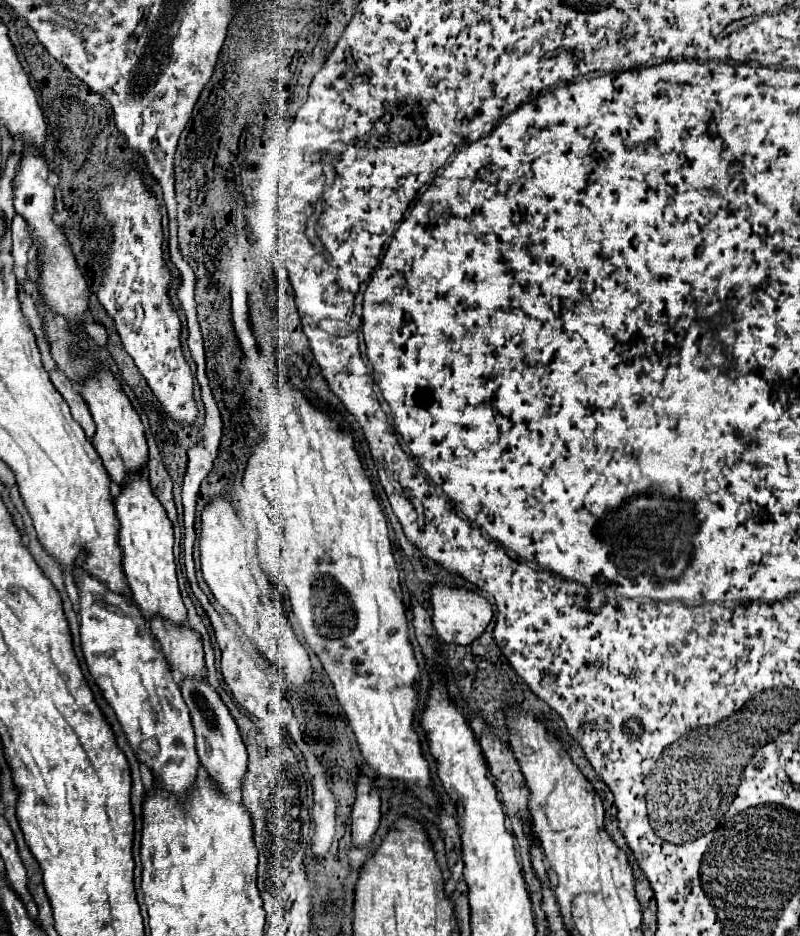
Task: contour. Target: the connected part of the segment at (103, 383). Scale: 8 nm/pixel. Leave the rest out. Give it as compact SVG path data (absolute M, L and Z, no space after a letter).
M97 368L95 378L83 382L81 394L83 394L83 398L91 410L91 416L95 420L95 426L97 426L95 436L93 436L93 446L95 446L97 454L101 456L103 466L107 468L113 484L117 488L121 488L121 484L125 484L131 474L147 470L149 452L147 452L147 440L143 434L143 424L139 420L137 412L133 410L131 402L127 400L127 396L121 392L119 382L105 368Z

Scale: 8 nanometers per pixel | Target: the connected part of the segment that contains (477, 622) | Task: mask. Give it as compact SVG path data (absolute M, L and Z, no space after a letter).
M437 584L437 586L433 586L431 604L433 604L433 626L435 626L437 634L445 642L455 642L455 644L461 644L461 646L469 644L477 636L481 636L481 632L485 630L485 626L493 618L491 604L483 596L479 596L475 592L467 592L463 588Z

